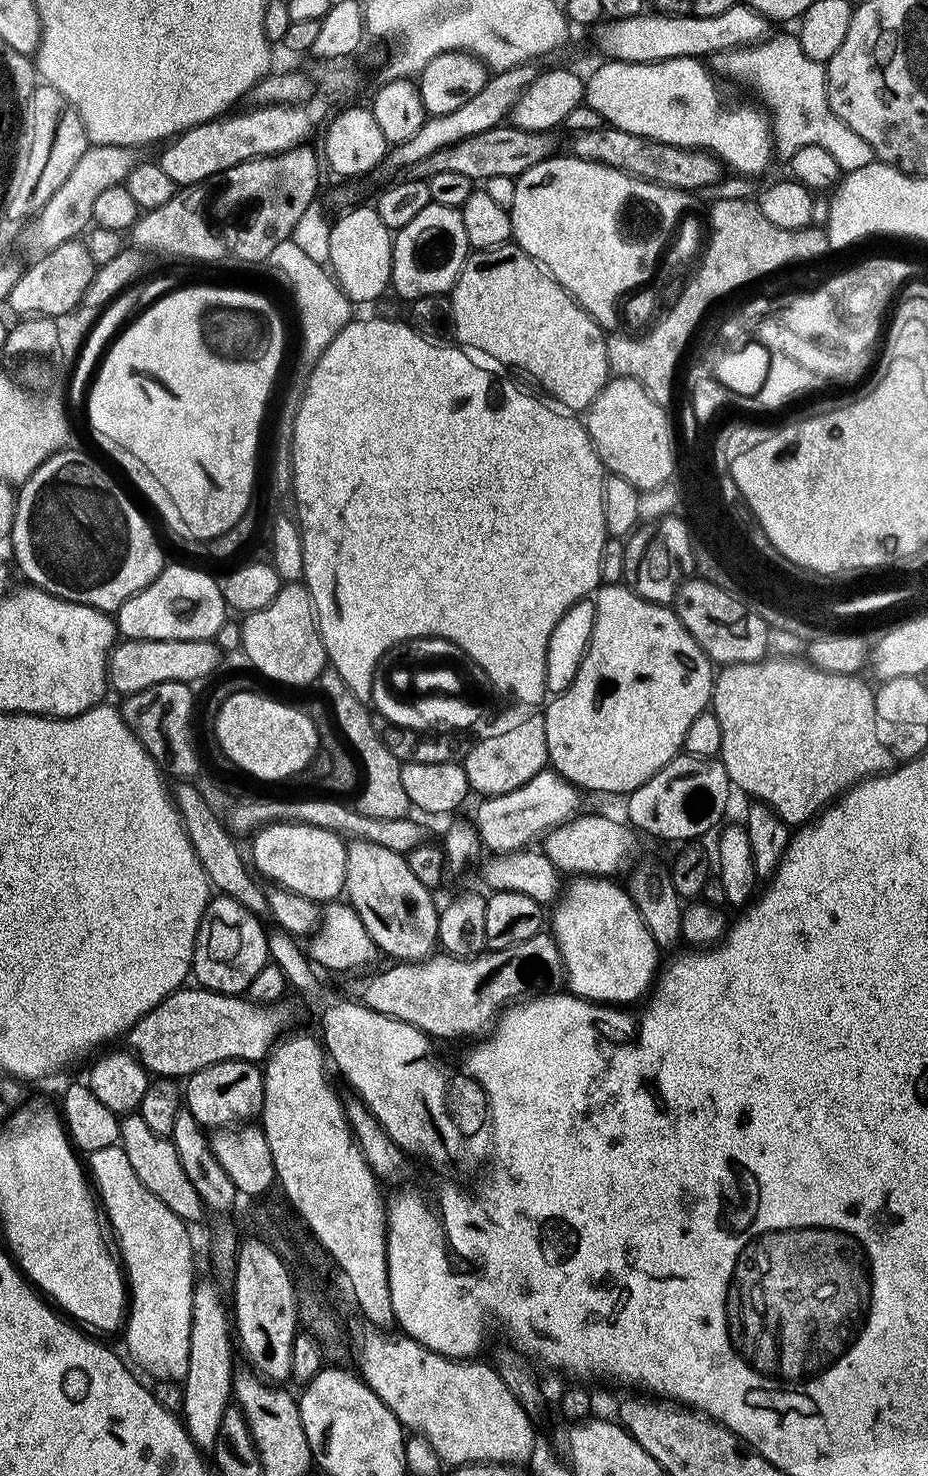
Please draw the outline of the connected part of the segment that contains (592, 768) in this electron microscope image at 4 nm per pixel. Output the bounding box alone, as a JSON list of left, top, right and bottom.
[543,583,714,794]

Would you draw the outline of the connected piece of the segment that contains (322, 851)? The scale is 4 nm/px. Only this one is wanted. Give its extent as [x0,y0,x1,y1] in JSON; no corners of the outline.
[250,822,347,902]

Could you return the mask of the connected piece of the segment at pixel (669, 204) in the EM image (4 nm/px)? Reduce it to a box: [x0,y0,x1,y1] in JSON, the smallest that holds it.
[510,154,686,330]

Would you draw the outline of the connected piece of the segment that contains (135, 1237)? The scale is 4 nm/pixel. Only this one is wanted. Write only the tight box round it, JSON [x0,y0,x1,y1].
[88,1145,196,1381]

